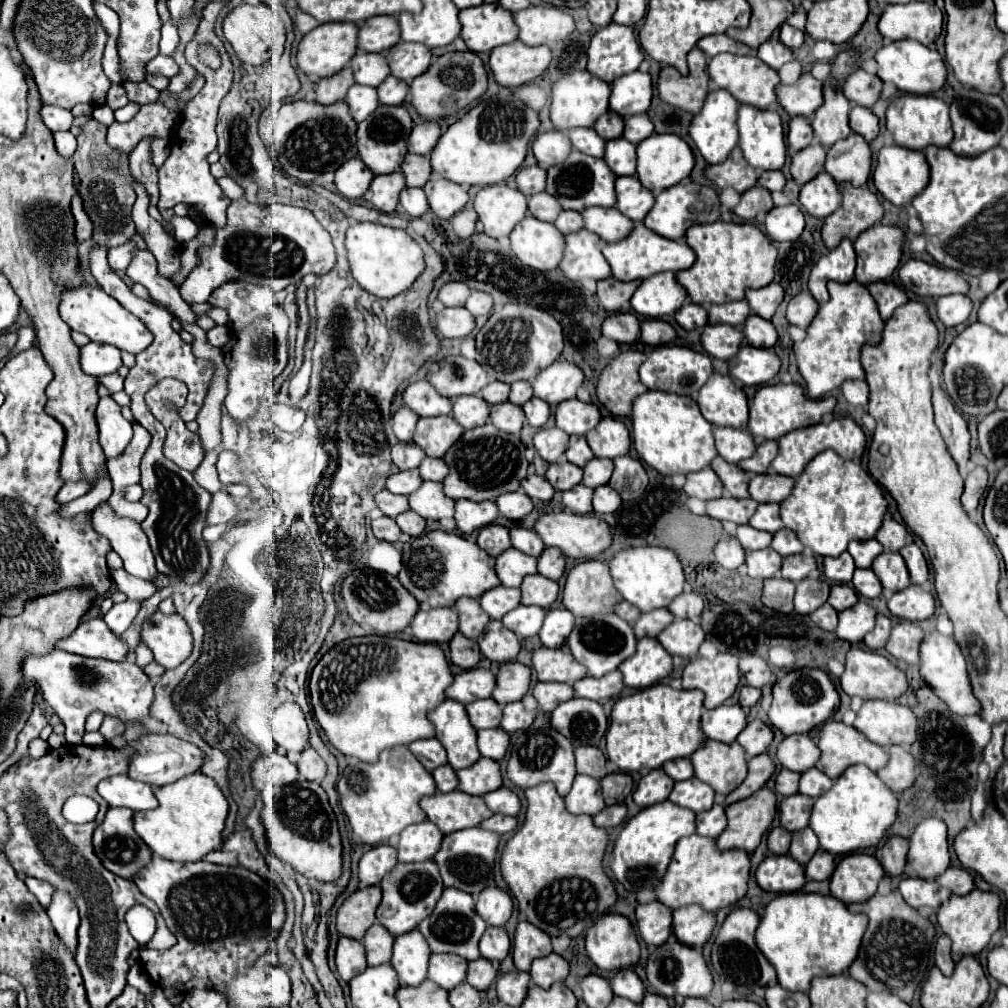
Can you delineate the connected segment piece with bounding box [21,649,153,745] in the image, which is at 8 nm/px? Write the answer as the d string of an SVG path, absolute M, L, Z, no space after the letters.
M53 649L47 655L27 655L21 663L25 679L35 683L43 699L55 709L59 719L65 725L65 739L69 745L81 745L85 733L85 719L91 711L99 709L105 715L115 715L123 723L139 721L147 717L149 705L153 701L153 683L143 673L141 667L129 661L107 661L107 659L89 659L81 655L71 655L59 649Z

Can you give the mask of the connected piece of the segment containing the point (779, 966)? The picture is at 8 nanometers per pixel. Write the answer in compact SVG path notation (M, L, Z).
M783 893L771 899L755 931L755 941L775 967L779 985L787 991L809 991L813 977L841 975L855 961L867 915L849 913L845 903L819 893Z

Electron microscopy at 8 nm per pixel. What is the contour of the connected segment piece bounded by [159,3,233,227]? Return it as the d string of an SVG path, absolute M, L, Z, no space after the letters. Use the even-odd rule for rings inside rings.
M209 3L205 9L203 9L203 21L199 23L199 29L197 29L197 35L195 39L185 47L185 57L187 61L207 79L205 87L201 89L199 95L195 95L189 103L187 103L187 109L181 113L181 121L179 121L179 127L173 135L173 145L171 147L171 155L167 157L167 161L159 167L159 191L161 191L161 199L159 199L159 209L167 209L167 207L175 207L179 203L195 203L201 207L201 211L205 213L207 221L213 221L215 225L223 227L225 225L225 209L227 205L231 203L221 187L217 185L217 179L211 175L209 171L209 163L207 163L207 155L217 147L217 133L215 133L215 123L217 123L217 109L219 109L219 103L221 99L231 91L231 85L233 85L233 65L231 65L231 59L221 43L221 39L213 33L213 23L221 11L225 3ZM199 43L201 45L211 45L219 51L221 55L221 67L217 71L209 69L205 63L197 63L195 57L193 57L193 51L195 51L195 45Z

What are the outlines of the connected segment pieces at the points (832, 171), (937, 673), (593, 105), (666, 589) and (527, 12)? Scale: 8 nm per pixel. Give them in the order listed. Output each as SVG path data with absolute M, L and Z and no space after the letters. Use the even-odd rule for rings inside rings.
M851 133L847 139L837 141L827 149L825 171L837 181L849 181L855 187L865 185L871 173L871 149L859 133Z
M931 631L923 637L921 647L919 647L919 655L921 655L921 663L919 663L921 665L921 677L927 681L927 685L931 689L935 689L935 693L939 693L939 697L947 703L947 707L953 713L957 713L957 715L979 713L979 701L971 695L965 657L963 657L955 637L947 637L947 635L941 635L937 631Z
M575 71L561 77L559 81L553 83L551 89L551 121L555 129L567 131L573 127L593 127L595 119L609 109L609 95L611 95L609 83L599 81L589 71Z
M629 547L617 551L609 561L609 571L613 577L613 585L621 593L621 597L639 607L643 613L657 607L667 607L669 601L677 597L685 585L683 567L677 555L671 549L661 547Z
M531 5L519 13L513 13L519 27L519 41L525 45L545 45L569 37L575 29L573 17L559 7Z

